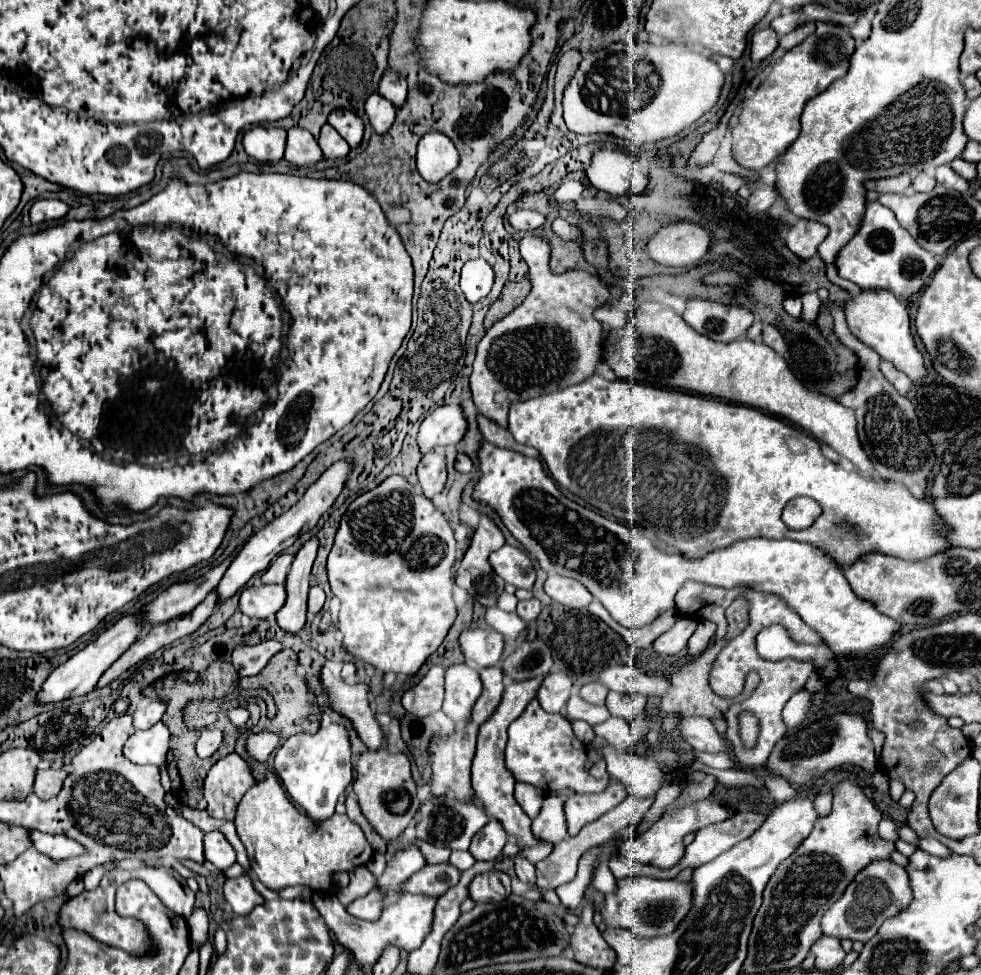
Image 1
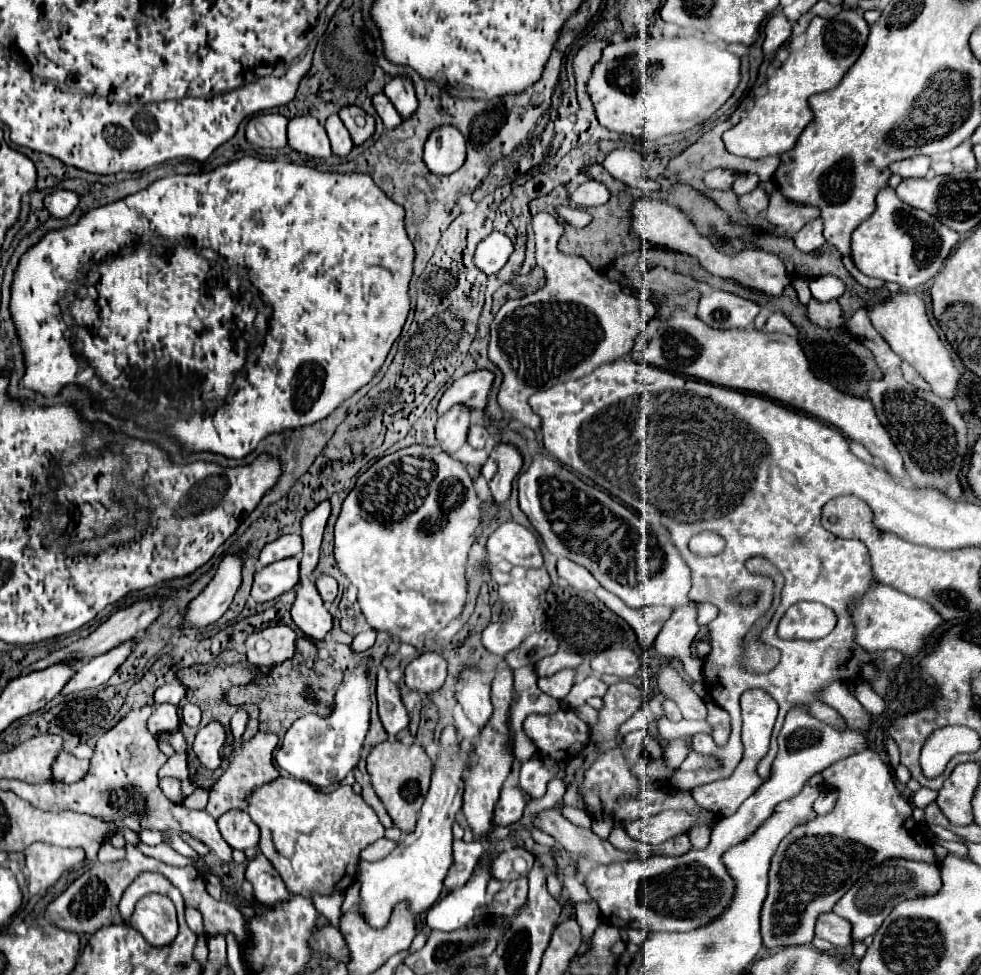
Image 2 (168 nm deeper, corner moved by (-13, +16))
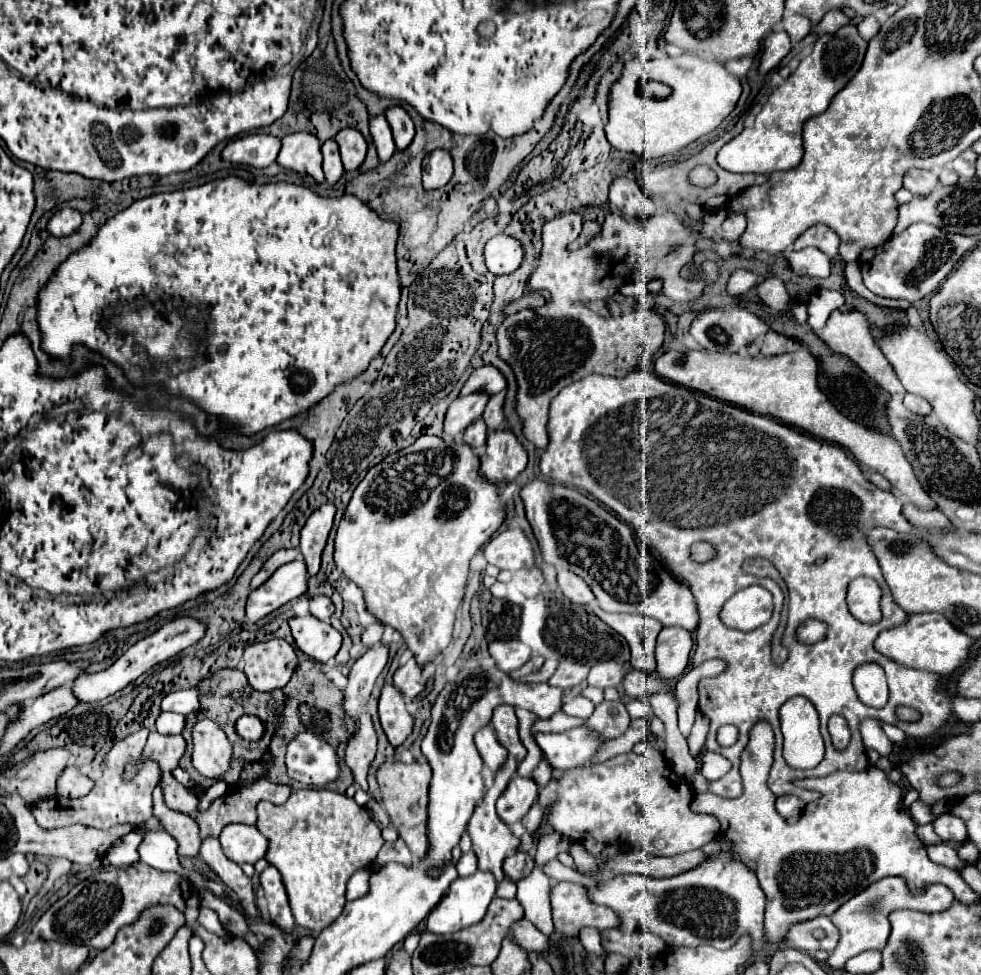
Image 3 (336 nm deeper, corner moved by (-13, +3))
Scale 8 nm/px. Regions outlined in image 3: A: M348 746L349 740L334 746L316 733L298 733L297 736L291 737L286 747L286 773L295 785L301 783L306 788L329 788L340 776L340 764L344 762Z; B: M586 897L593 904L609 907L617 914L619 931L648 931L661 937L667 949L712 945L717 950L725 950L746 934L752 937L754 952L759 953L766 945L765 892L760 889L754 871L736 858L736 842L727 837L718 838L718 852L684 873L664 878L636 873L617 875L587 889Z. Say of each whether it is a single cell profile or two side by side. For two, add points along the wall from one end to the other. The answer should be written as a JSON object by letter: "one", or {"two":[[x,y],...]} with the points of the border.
{"A":"one","B":"one"}

